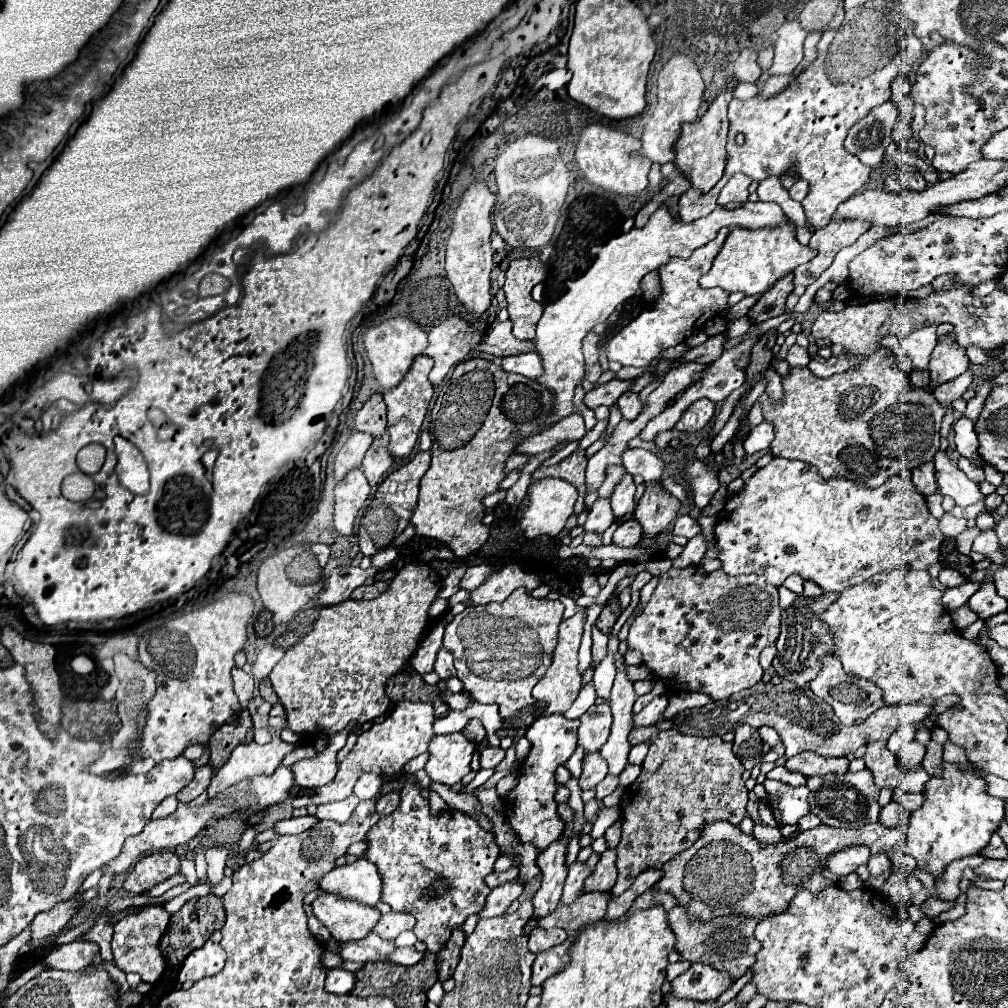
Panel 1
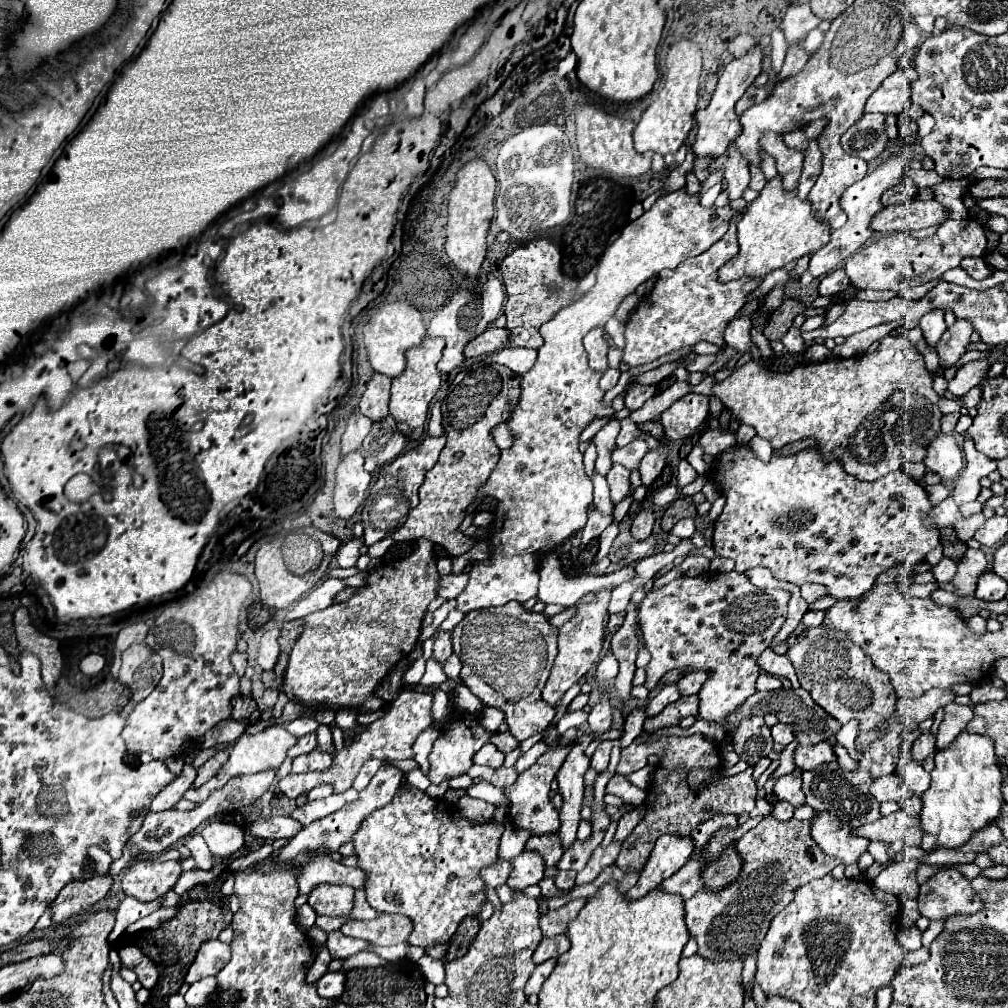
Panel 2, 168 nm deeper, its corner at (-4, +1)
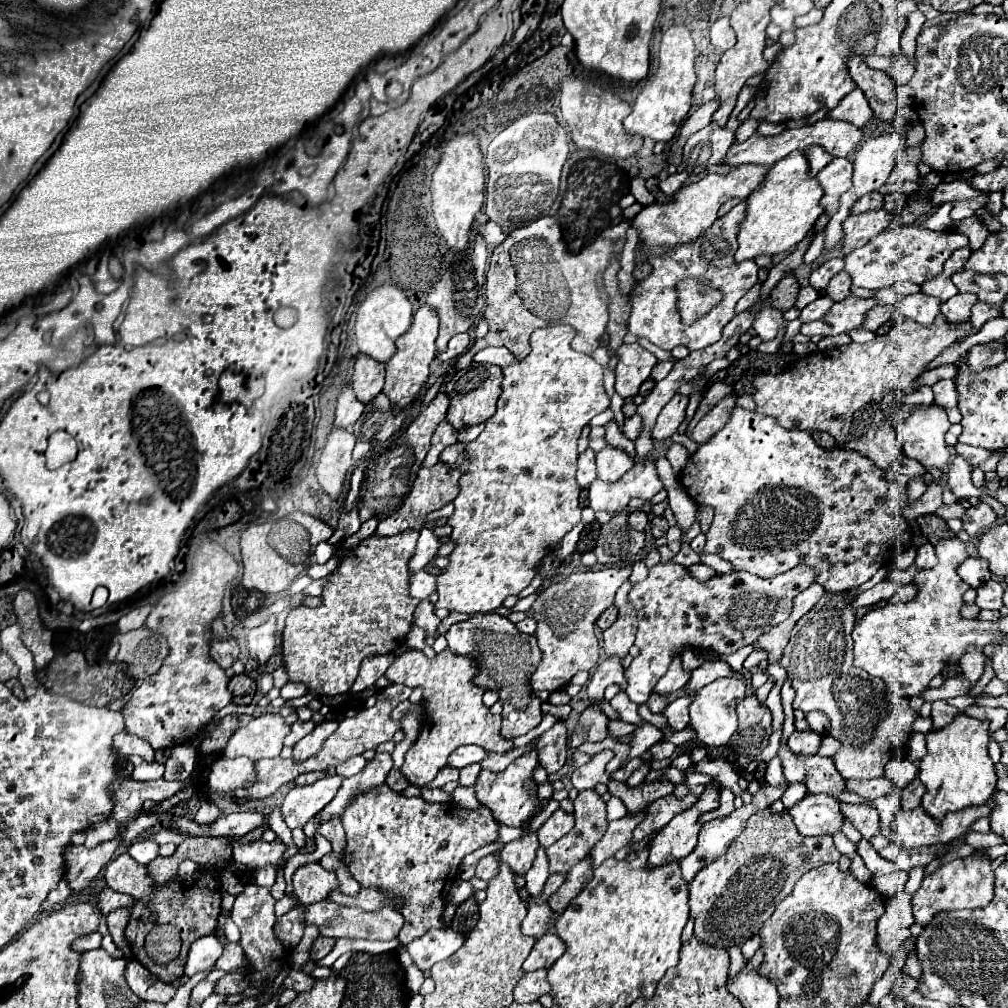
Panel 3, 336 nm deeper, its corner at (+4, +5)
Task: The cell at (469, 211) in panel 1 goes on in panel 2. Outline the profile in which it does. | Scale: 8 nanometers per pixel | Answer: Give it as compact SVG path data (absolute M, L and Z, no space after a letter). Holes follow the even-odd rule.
M475 157L469 163L465 163L455 175L455 185L449 193L449 205L447 205L449 215L447 215L447 241L445 241L445 251L449 259L471 281L477 281L481 263L485 259L487 251L485 237L493 217L493 203L495 203L495 177L485 159Z

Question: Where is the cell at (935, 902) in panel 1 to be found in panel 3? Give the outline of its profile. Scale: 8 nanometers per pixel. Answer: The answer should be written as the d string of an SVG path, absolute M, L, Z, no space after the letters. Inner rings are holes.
M975 851L965 859L943 861L941 867L933 875L925 875L921 887L913 895L913 917L915 923L927 925L931 919L941 911L955 911L955 909L981 909L989 905L993 899L993 871L989 859L981 859L983 851Z

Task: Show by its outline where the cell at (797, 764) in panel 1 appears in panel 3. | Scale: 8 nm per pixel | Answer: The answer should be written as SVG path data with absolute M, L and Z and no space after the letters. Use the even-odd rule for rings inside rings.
M793 731L793 735L787 739L787 745L795 755L815 755L821 747L821 735L815 731Z

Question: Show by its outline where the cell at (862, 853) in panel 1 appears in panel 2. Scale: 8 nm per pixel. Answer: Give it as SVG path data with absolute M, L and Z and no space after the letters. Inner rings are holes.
M815 813L811 819L811 837L827 855L839 857L845 865L857 863L869 845L869 839L855 837L847 823L837 821L837 817L829 813Z

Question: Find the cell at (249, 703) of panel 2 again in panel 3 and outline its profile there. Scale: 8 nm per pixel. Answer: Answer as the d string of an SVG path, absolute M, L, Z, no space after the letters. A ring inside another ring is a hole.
M235 675L229 681L229 691L233 693L235 705L249 705L255 693L255 681L249 675Z

